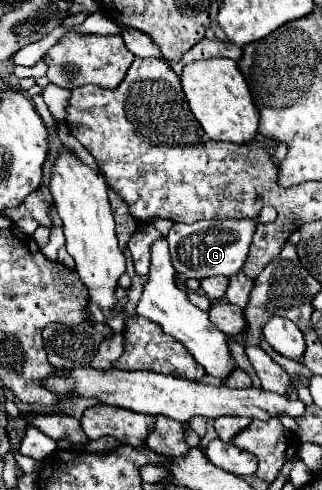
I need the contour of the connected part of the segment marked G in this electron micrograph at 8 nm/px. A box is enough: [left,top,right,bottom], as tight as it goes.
[166,220,254,280]

